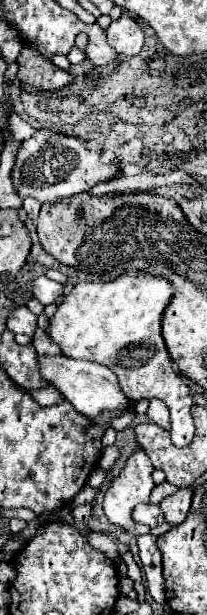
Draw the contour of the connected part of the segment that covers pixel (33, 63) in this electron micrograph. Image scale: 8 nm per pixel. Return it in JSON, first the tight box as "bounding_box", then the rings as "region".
{"bounding_box":[16,47,74,91],"region":[[[22,47],[16,63],[18,63],[18,79],[28,87],[52,91],[74,83],[74,77],[70,73],[52,65],[48,59],[38,55],[32,47]]]}

